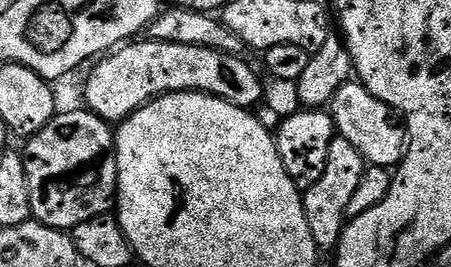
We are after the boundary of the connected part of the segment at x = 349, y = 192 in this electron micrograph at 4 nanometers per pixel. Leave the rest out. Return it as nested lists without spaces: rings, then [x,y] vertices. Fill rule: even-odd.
[[[340,135],[334,136],[331,143],[331,151],[327,151],[327,168],[323,170],[322,177],[315,182],[315,187],[304,190],[303,200],[305,214],[307,215],[307,227],[315,239],[318,250],[336,250],[341,242],[341,233],[347,224],[347,206],[355,196],[355,190],[363,179],[363,171],[367,168],[367,162],[355,146],[347,143]]]

